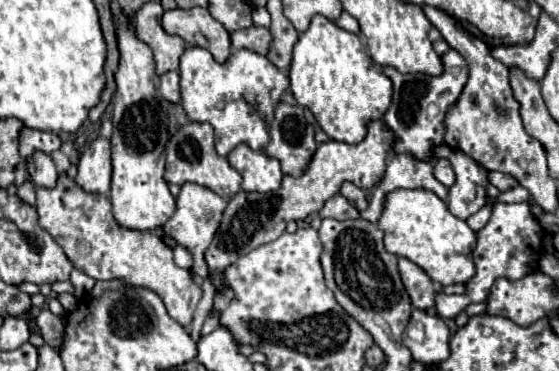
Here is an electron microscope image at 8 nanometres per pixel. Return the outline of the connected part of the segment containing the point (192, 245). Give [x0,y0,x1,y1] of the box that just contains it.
[162,183,226,277]

